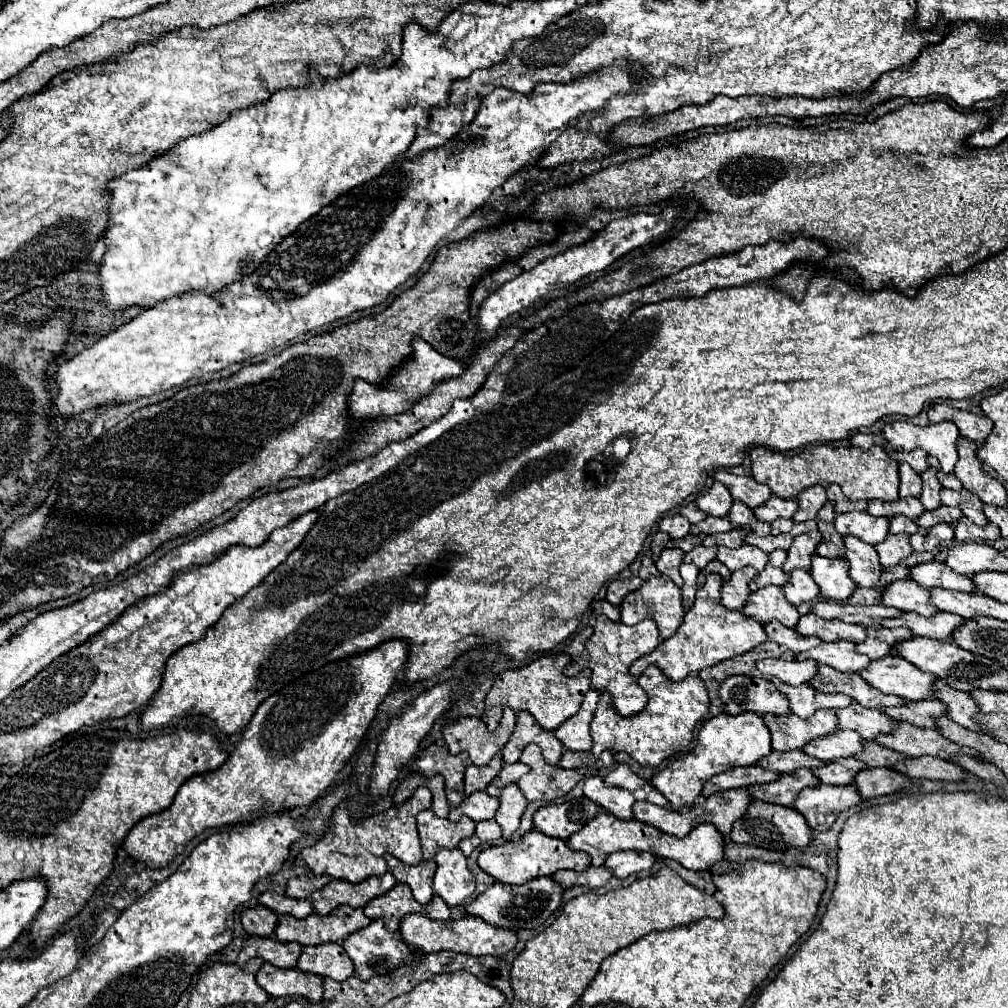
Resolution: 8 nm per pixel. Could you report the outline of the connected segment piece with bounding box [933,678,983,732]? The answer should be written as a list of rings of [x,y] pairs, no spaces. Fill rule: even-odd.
[[[937,678],[935,684],[933,684],[933,698],[937,698],[945,706],[947,718],[951,718],[953,722],[957,722],[959,726],[965,726],[965,728],[983,732],[975,724],[975,720],[973,720],[973,714],[979,712],[979,706],[973,702],[973,698],[969,698],[967,692],[953,690],[941,678]]]

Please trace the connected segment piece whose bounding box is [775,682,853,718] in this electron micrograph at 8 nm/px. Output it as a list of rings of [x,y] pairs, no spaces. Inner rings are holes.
[[[775,682],[775,686],[789,700],[791,714],[797,714],[799,718],[809,718],[815,710],[821,710],[821,708],[843,708],[853,704],[851,698],[843,694],[823,694],[823,692],[811,690],[811,686],[807,684],[789,686],[783,682]]]

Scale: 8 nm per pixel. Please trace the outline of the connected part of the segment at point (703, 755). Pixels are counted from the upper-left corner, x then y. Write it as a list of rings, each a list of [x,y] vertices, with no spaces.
[[[723,712],[707,720],[697,734],[697,746],[689,754],[671,762],[665,770],[659,770],[651,778],[651,784],[669,800],[671,808],[675,810],[691,808],[697,796],[701,796],[703,784],[711,776],[727,772],[735,766],[753,766],[757,764],[759,758],[767,756],[769,752],[771,752],[771,736],[761,716],[755,716],[753,712],[745,712],[739,716]]]

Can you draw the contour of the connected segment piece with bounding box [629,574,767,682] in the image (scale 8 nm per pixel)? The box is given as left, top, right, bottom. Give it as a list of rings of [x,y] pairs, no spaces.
[[[719,574],[707,576],[705,584],[697,590],[697,598],[695,598],[693,606],[687,610],[683,624],[677,628],[677,632],[671,638],[661,640],[659,646],[651,654],[641,656],[639,660],[635,660],[631,664],[629,672],[635,678],[639,678],[647,666],[657,664],[671,680],[677,682],[689,674],[699,672],[701,668],[715,666],[721,660],[745,654],[767,640],[763,624],[759,624],[755,618],[747,618],[739,610],[729,610],[729,608],[721,606],[721,592],[719,592],[721,584],[723,584],[723,580]]]

